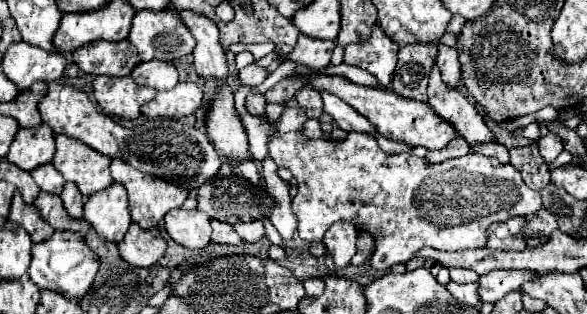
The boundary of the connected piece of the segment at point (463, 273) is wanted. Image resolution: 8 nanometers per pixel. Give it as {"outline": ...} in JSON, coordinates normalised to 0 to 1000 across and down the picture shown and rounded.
{"outline":[[[773,850],[763,863],[767,863],[767,889],[777,901],[807,901],[818,882],[814,869],[807,869],[807,857],[790,857],[790,850]]]}

